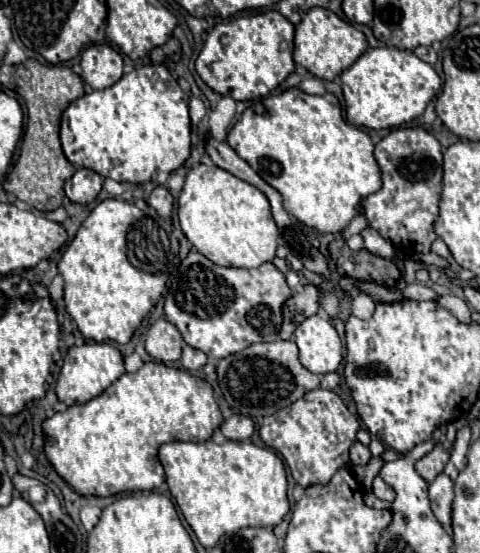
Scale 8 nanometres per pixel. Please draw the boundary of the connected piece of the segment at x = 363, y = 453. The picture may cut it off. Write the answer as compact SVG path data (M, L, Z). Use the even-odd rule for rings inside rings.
M361 442L353 444L353 448L349 450L349 456L351 456L351 462L353 464L367 464L371 460L371 452L367 446L363 446Z

